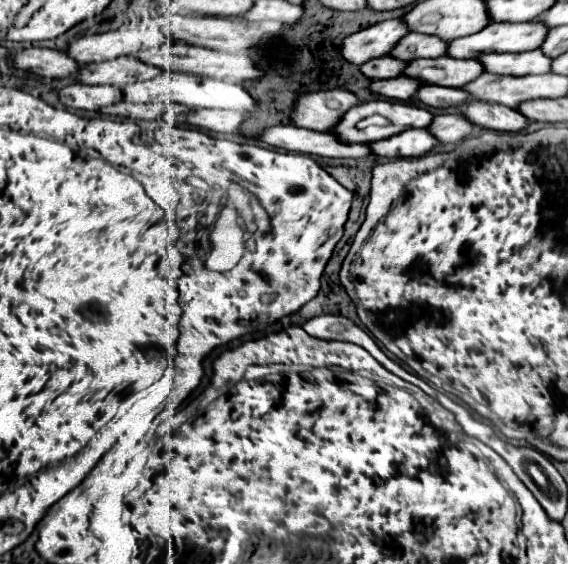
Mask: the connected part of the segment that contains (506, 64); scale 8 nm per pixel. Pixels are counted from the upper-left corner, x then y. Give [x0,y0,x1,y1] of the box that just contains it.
[478,49,552,75]

